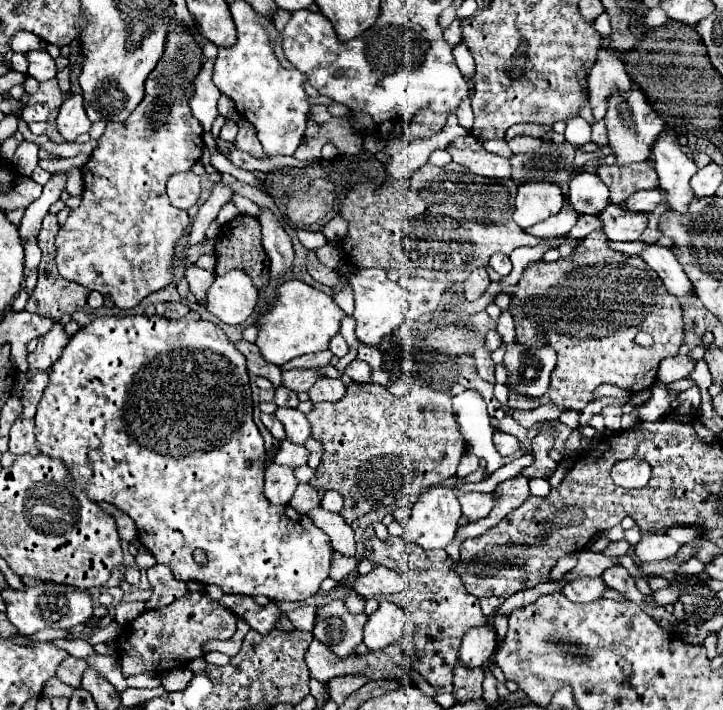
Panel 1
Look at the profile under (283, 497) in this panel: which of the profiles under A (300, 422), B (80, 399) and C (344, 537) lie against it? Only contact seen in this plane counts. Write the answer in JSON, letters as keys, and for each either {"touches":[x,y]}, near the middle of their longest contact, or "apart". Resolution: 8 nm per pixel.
{"A":"apart","B":{"touches":[266,496]},"C":"apart"}

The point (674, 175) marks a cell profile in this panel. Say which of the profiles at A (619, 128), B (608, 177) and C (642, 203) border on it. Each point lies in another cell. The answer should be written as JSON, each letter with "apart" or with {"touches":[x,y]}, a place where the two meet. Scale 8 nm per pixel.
{"A":{"touches":[654,140]},"B":{"touches":[655,170]},"C":{"touches":[662,191]}}

